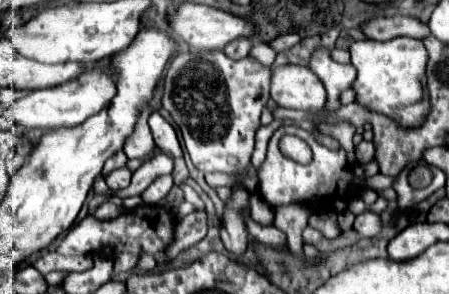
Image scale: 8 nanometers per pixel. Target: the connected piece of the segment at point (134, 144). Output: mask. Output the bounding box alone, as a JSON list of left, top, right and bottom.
[125,110,155,160]

